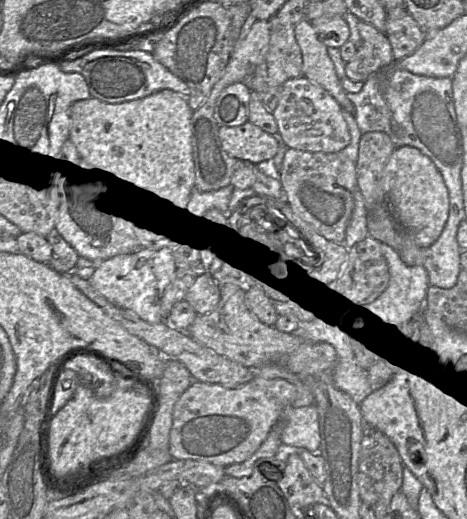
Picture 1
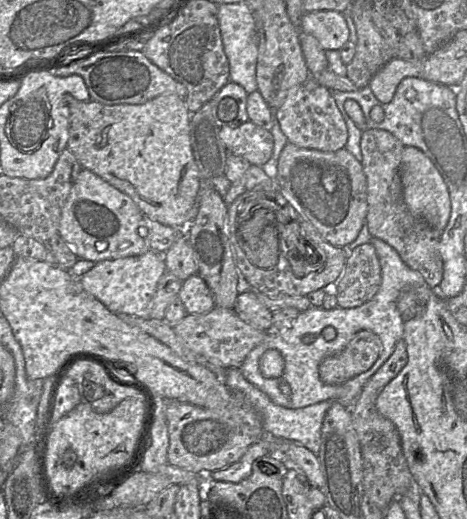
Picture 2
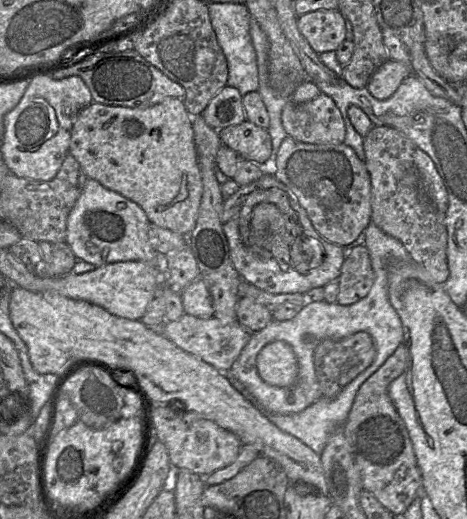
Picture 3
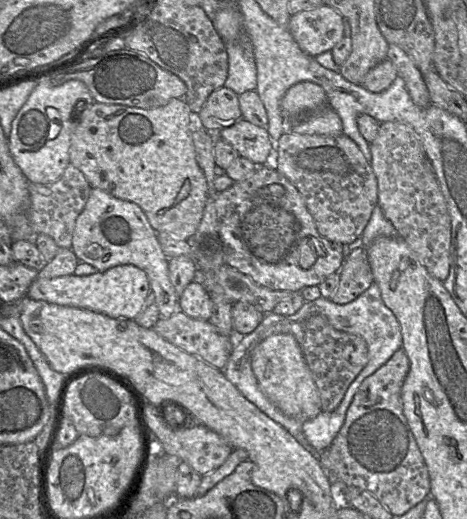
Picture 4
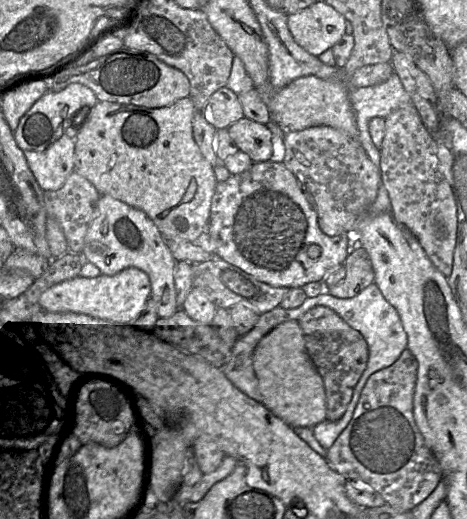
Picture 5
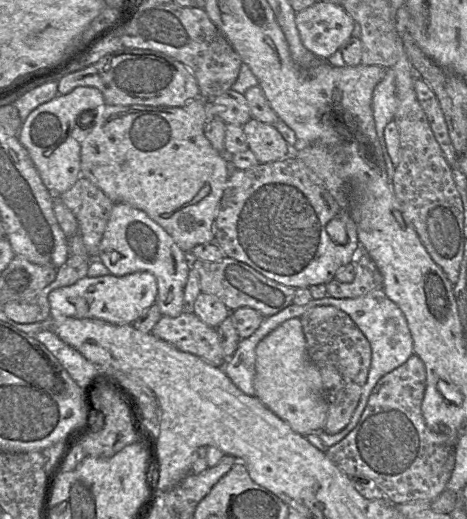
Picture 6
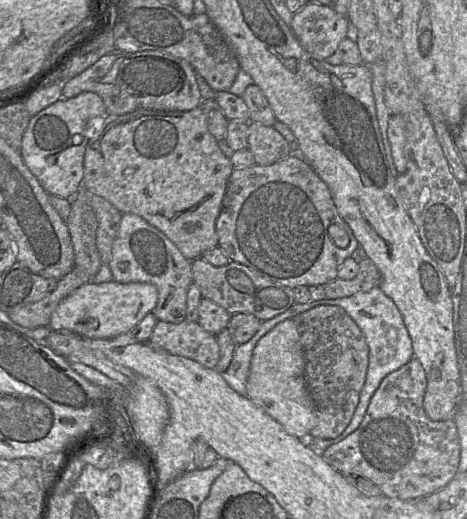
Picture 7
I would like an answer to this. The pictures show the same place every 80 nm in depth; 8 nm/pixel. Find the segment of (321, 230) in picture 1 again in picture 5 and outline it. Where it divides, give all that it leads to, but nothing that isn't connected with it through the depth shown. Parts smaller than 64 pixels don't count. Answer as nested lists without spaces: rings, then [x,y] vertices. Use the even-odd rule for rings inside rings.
[[[314,126],[301,131],[286,131],[283,145],[282,162],[295,174],[310,197],[317,211],[320,229],[331,237],[358,231],[359,223],[369,215],[381,185],[380,169],[370,160],[359,140],[329,126]]]

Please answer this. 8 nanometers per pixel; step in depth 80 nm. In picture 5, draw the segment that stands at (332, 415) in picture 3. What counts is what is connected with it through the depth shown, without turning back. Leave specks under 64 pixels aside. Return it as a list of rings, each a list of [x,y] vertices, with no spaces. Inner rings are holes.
[[[360,377],[359,381],[354,387],[352,399],[349,402],[343,416],[337,421],[324,420],[312,428],[314,437],[324,449],[329,449],[330,446],[333,445],[337,437],[349,424],[360,398],[361,391],[365,386],[365,382],[367,382],[367,379],[361,378],[362,377]]]

